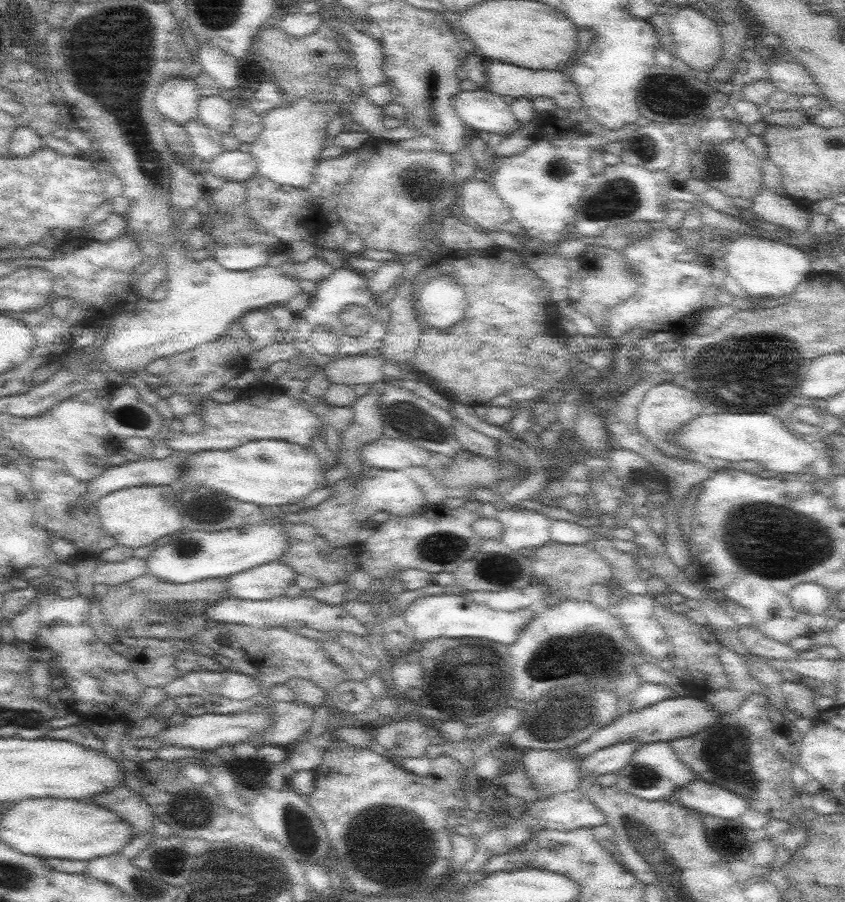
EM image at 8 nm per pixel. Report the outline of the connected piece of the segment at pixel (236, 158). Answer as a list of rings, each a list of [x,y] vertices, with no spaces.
[[[224,150],[208,162],[208,168],[208,172],[226,182],[245,182],[256,174],[258,162],[250,152]]]

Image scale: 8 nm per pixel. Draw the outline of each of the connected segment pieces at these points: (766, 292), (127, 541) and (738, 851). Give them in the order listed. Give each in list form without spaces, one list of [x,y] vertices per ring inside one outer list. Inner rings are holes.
[[[732,236],[726,242],[727,253],[724,258],[728,274],[724,286],[734,297],[742,299],[752,296],[754,300],[768,298],[776,300],[782,296],[792,295],[798,283],[812,273],[813,262],[800,248],[782,244],[778,240],[768,240],[760,236]]]
[[[134,486],[116,490],[104,496],[97,505],[103,530],[117,540],[118,545],[130,548],[148,546],[163,536],[181,532],[183,519],[177,505],[177,496],[169,486]]]
[[[704,815],[704,828],[710,846],[726,860],[749,861],[751,850],[759,841],[754,835],[755,830],[746,826],[740,818],[738,819],[720,819],[712,815]]]

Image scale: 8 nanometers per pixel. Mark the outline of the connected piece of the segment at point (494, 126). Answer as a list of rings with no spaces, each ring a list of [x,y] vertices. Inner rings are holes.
[[[478,88],[474,91],[460,91],[454,97],[454,111],[464,123],[478,130],[496,134],[511,133],[521,128],[511,110],[499,94]]]

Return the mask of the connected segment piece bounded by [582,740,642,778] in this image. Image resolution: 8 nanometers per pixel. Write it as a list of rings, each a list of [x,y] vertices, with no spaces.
[[[628,740],[626,742],[618,742],[613,746],[608,746],[594,752],[594,754],[591,754],[582,760],[582,778],[589,775],[594,775],[597,778],[600,774],[617,773],[621,768],[624,768],[626,764],[629,764],[633,757],[632,754],[636,753],[641,746],[641,744],[633,742],[633,740]]]

